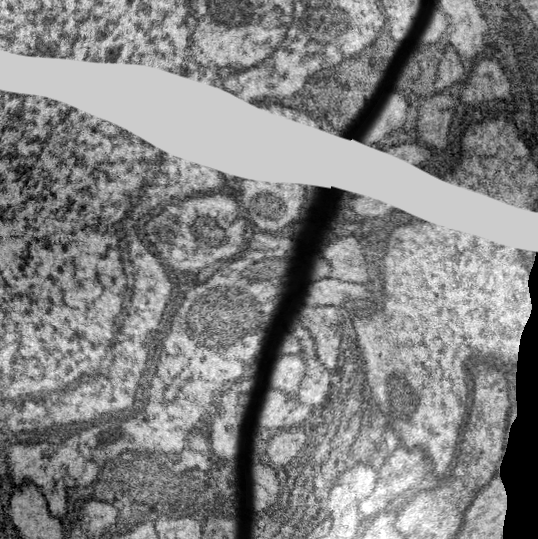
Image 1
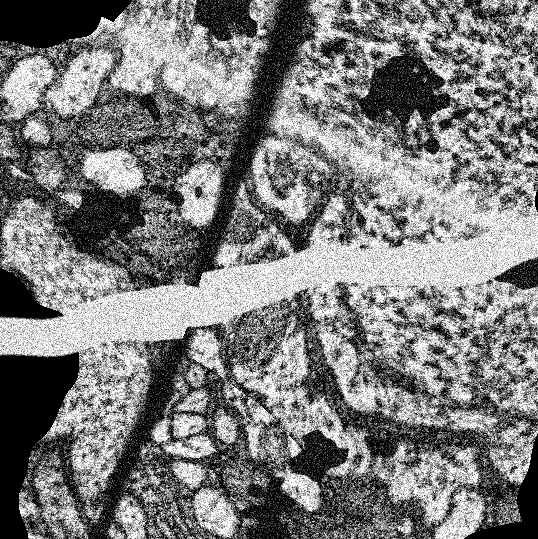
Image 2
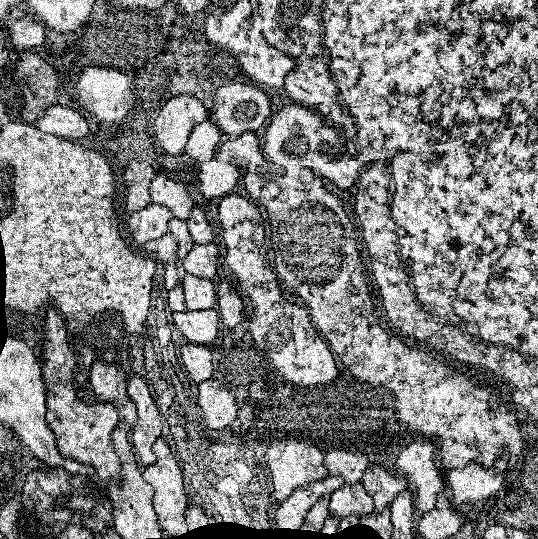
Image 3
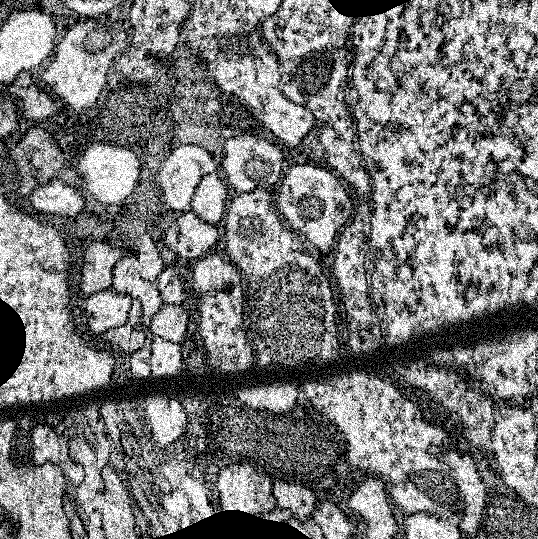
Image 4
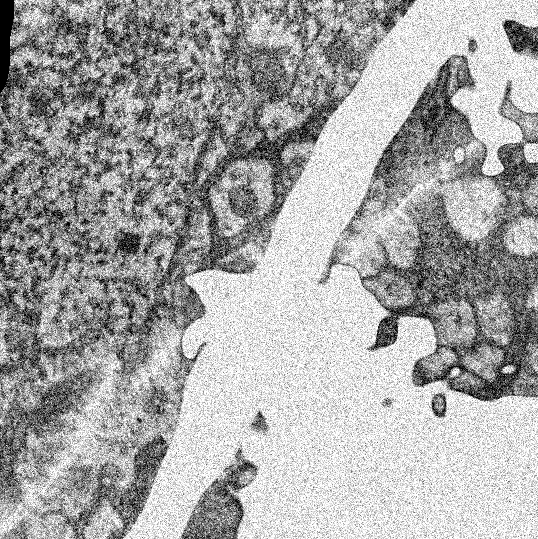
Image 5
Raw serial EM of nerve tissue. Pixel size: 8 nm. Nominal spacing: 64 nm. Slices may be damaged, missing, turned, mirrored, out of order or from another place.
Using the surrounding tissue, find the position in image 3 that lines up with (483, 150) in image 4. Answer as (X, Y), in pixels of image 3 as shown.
(480, 80)

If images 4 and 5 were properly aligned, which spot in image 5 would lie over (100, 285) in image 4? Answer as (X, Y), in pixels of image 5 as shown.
(486, 334)

